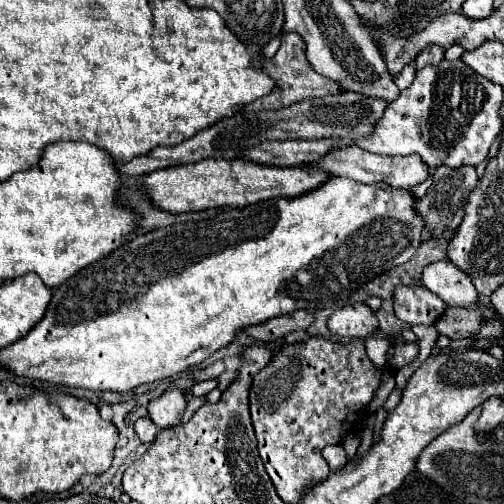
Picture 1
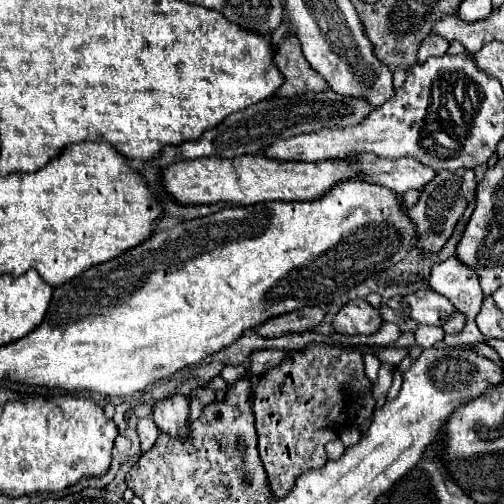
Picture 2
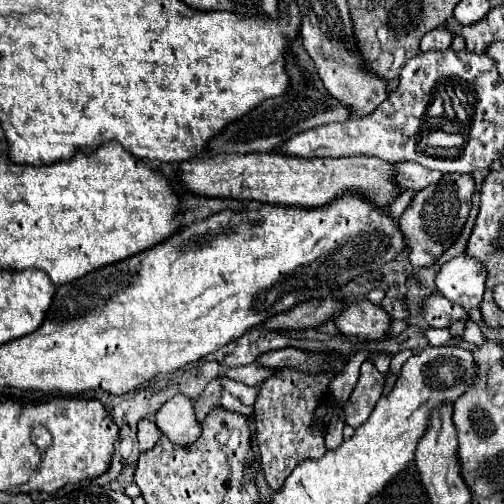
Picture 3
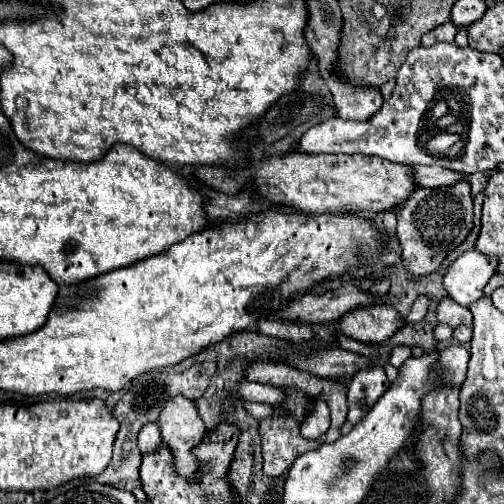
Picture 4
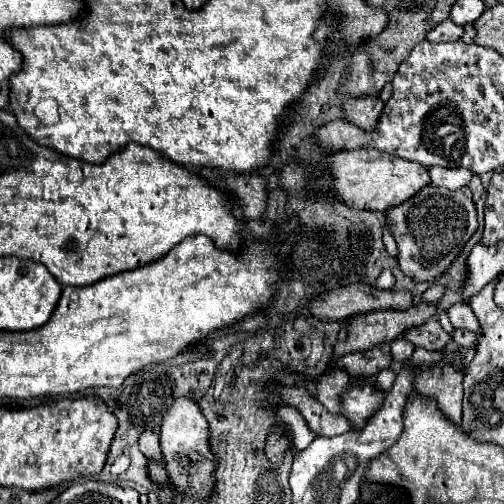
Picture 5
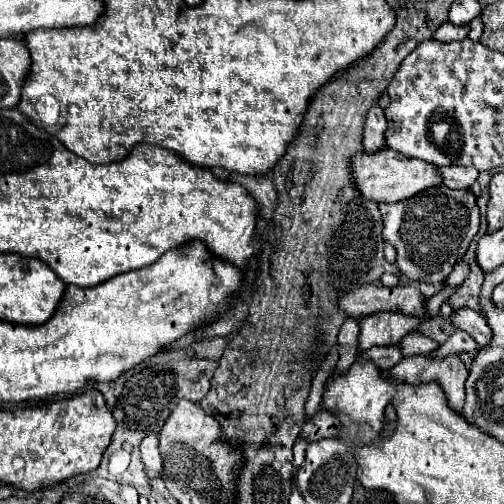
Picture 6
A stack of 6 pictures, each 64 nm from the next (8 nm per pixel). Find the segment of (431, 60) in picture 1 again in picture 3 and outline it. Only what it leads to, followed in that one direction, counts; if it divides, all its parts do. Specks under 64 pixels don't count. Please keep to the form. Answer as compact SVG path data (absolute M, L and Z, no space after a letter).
M440 26L436 28L436 32L428 32L428 36L424 36L424 40L420 42L420 52L428 52L428 50L446 50L452 44L452 34Z

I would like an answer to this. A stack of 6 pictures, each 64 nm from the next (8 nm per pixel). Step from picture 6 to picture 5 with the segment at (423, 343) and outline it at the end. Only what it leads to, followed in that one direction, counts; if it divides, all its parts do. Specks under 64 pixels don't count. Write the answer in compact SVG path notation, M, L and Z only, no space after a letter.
M402 338L394 340L390 348L392 348L394 362L408 362L408 360L410 360L410 356L412 356L412 352L414 352L414 344L410 344L410 342L402 340Z

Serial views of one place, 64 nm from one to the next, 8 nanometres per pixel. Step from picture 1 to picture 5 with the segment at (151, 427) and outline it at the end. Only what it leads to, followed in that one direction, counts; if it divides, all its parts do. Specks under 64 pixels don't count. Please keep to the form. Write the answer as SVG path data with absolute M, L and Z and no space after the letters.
M146 430L146 432L140 436L138 446L140 446L140 452L142 452L146 458L162 460L162 452L160 452L160 444L158 444L158 434L156 434L154 430Z

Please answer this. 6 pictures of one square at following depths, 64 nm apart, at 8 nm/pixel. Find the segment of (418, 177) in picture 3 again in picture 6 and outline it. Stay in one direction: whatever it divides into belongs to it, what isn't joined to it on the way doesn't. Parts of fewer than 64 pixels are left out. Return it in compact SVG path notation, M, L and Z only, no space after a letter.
M442 166L440 168L440 178L442 178L442 184L446 188L466 190L478 178L478 172L472 166Z

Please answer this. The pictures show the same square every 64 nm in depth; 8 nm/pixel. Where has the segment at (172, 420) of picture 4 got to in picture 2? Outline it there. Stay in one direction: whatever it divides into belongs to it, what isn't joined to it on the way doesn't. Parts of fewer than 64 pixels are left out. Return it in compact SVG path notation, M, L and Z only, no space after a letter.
M182 394L168 396L160 400L152 408L152 420L162 432L170 436L186 436L188 434L188 398Z

